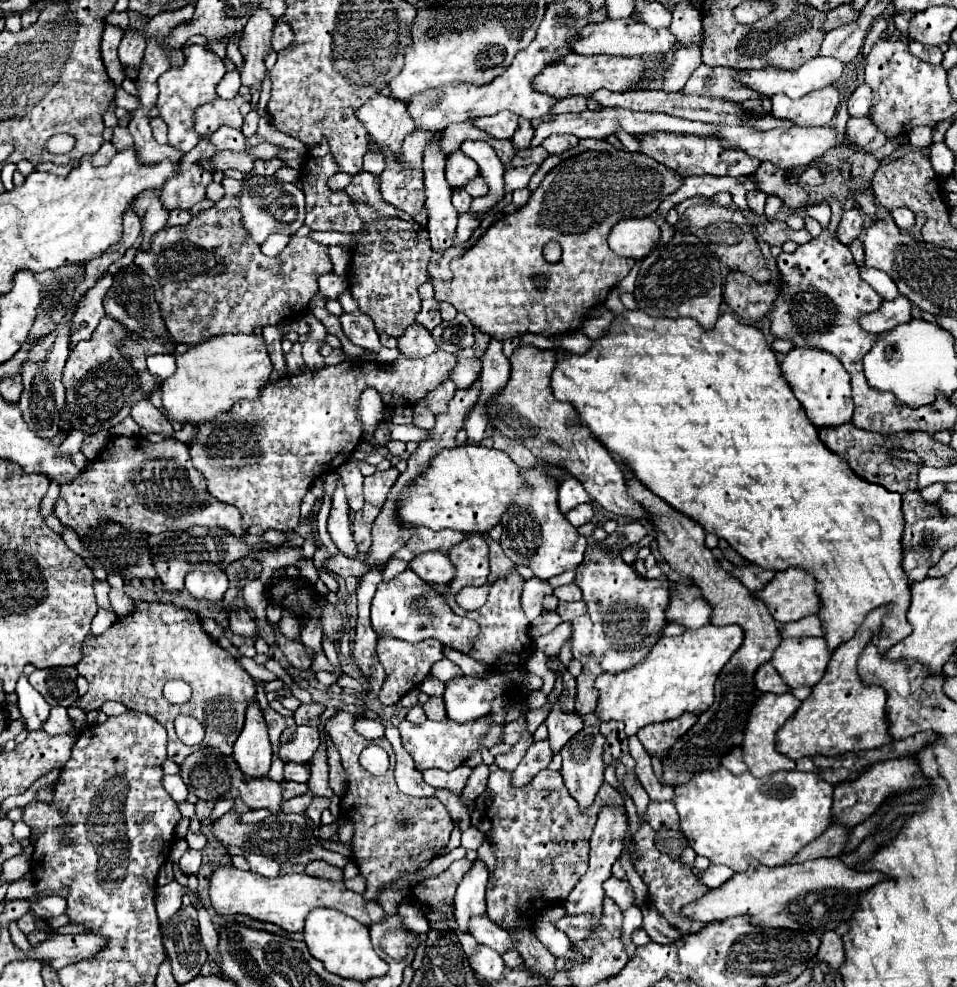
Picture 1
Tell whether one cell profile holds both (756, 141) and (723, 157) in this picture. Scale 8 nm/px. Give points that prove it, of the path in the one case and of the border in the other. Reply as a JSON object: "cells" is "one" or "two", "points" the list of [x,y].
{"cells":"two","points":[[717,133],[722,145],[740,148],[746,152],[746,155],[754,156],[754,159],[759,159],[760,162]]}

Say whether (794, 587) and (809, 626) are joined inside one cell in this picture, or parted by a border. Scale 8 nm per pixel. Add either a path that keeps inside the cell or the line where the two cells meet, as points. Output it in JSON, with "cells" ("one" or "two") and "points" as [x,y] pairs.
{"cells":"two","points":[[779,626],[782,626],[783,624],[788,624],[789,622],[794,622],[795,620],[801,620],[801,618],[806,618],[807,616],[816,614]]}

